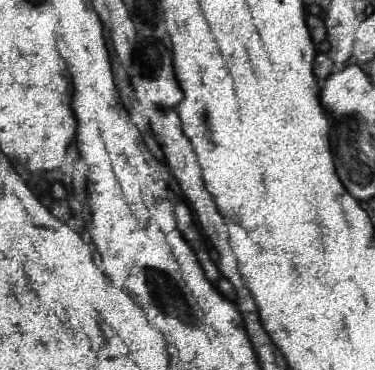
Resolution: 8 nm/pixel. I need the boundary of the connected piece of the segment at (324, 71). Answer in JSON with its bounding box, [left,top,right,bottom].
[315,52,333,78]

